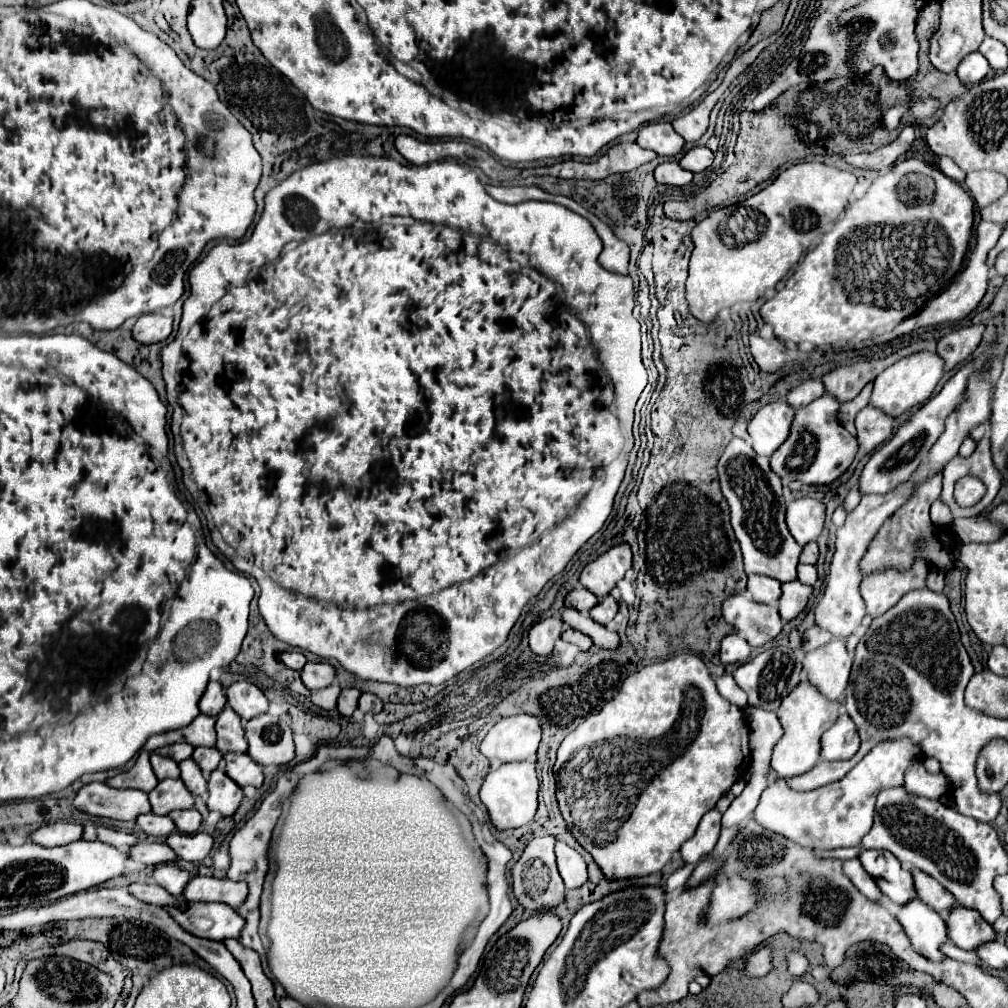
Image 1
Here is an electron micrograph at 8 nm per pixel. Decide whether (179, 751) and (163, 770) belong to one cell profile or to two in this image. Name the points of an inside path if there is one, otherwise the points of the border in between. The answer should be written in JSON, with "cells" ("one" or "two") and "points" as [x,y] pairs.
{"cells":"two","points":[[156,752],[157,754],[163,755],[164,757],[170,757],[170,759],[173,759],[176,763],[179,764]]}

